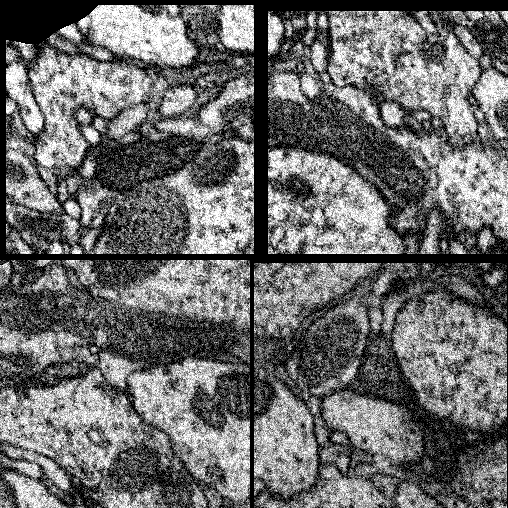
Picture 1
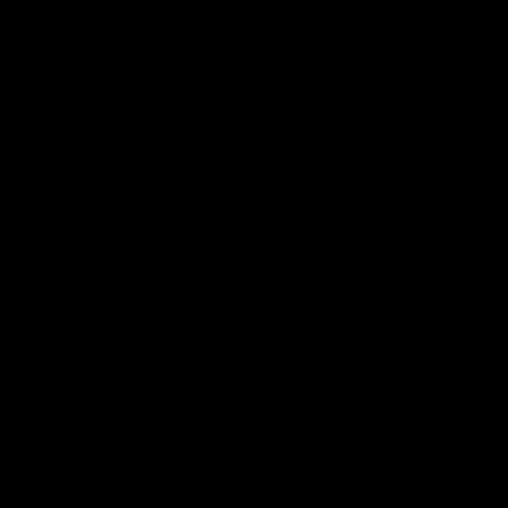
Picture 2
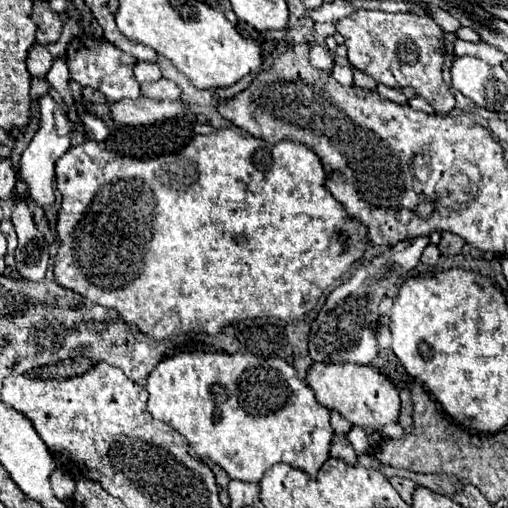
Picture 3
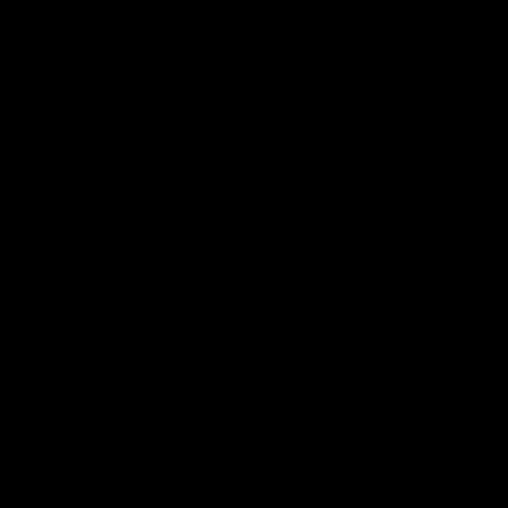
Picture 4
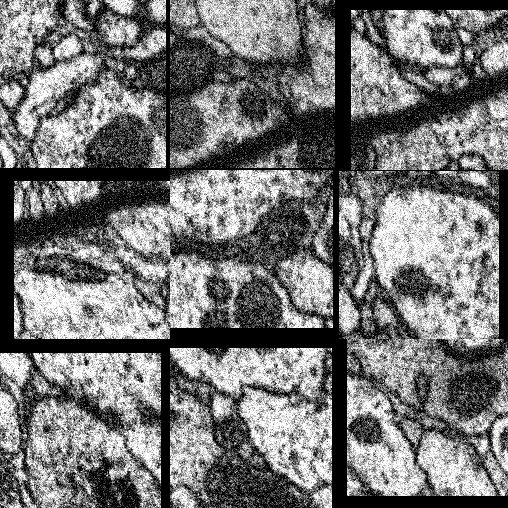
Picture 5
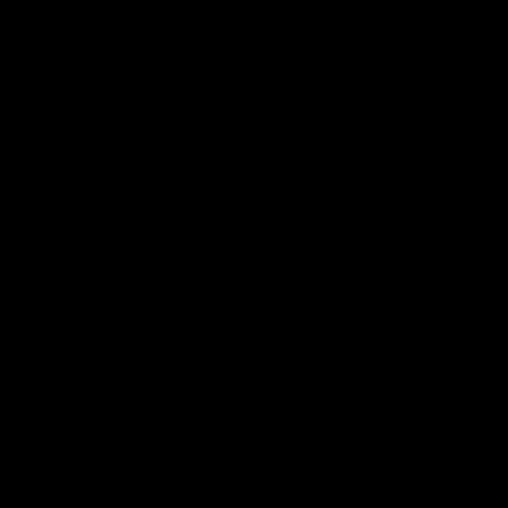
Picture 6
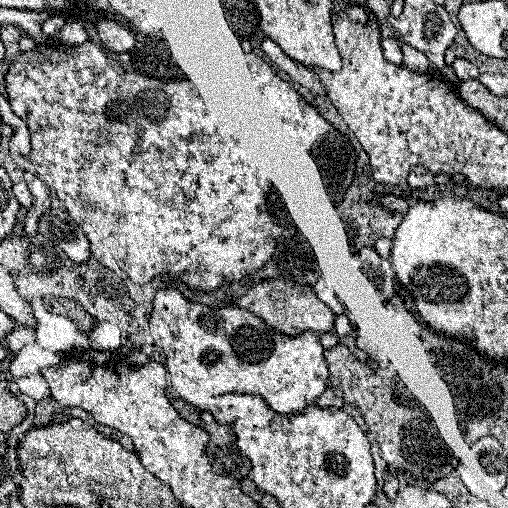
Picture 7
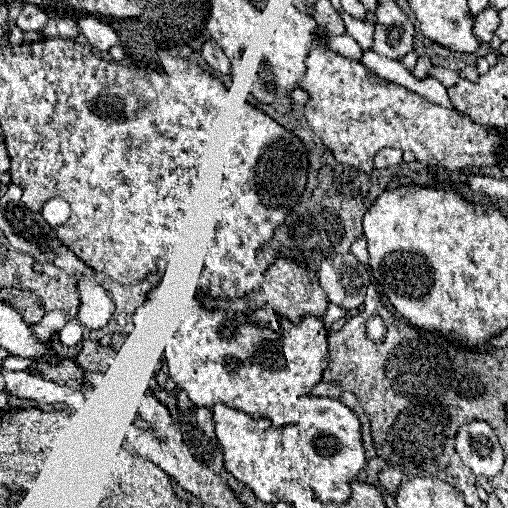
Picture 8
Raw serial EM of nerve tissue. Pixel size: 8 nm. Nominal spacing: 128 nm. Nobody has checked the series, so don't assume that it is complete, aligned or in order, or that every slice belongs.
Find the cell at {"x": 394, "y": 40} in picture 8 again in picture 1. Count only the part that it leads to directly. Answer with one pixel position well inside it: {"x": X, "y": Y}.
{"x": 380, "y": 61}

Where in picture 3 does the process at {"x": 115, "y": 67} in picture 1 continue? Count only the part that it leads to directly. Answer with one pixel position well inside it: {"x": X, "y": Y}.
{"x": 93, "y": 64}

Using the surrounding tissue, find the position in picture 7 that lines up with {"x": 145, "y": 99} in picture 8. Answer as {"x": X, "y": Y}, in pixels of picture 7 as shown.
{"x": 157, "y": 101}

